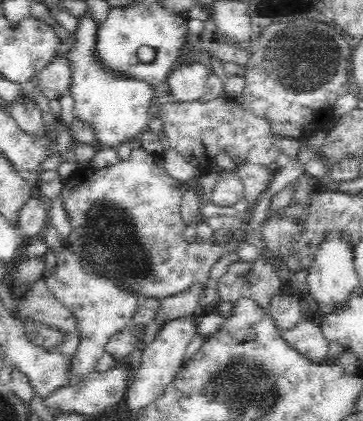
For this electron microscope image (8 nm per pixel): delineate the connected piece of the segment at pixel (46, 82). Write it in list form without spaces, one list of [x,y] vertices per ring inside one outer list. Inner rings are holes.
[[[70,54],[56,58],[37,73],[37,78],[37,88],[49,100],[58,99],[62,94],[66,94],[68,90],[71,90],[72,80],[74,80],[74,70],[70,65]]]

